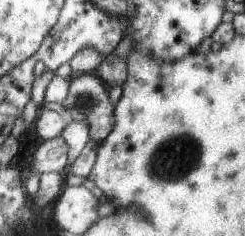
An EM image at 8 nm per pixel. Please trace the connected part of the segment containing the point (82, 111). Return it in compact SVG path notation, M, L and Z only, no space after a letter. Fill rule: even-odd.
M94 73L81 74L73 79L62 105L69 110L74 121L89 125L90 140L102 141L116 121L109 88Z

